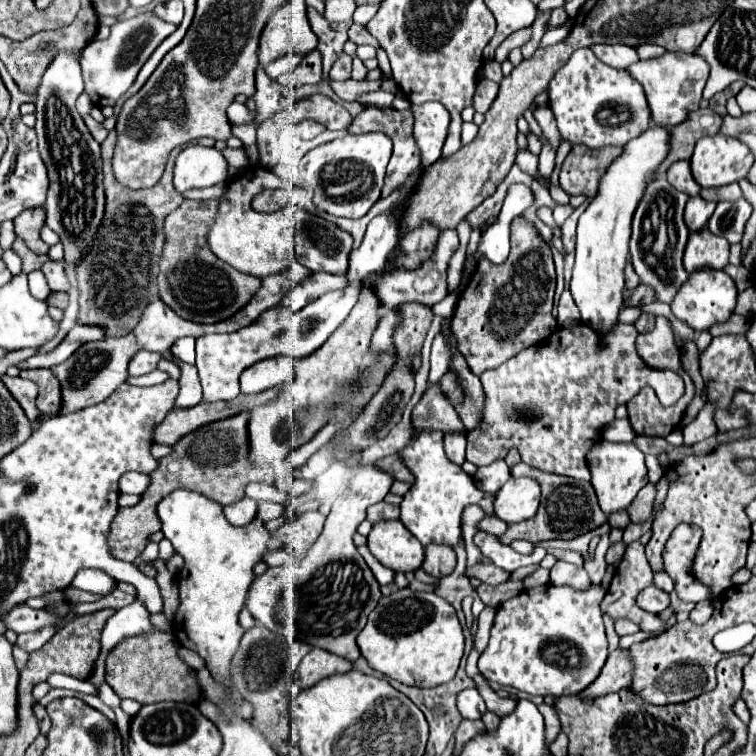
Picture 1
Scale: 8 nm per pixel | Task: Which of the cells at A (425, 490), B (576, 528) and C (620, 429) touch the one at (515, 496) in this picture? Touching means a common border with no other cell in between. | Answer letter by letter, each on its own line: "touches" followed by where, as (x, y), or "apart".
A: touches (492, 505)
B: touches (539, 499)
C: apart

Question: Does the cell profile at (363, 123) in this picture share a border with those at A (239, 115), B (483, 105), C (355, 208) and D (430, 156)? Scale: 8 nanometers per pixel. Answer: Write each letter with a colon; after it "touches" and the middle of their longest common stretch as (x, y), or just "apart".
A: apart
B: apart
C: touches (390, 156)
D: touches (414, 138)

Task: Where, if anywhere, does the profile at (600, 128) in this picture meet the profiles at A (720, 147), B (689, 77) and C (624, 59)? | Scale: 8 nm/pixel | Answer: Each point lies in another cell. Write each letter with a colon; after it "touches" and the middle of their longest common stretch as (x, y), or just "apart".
A: apart
B: touches (644, 92)
C: touches (604, 62)

